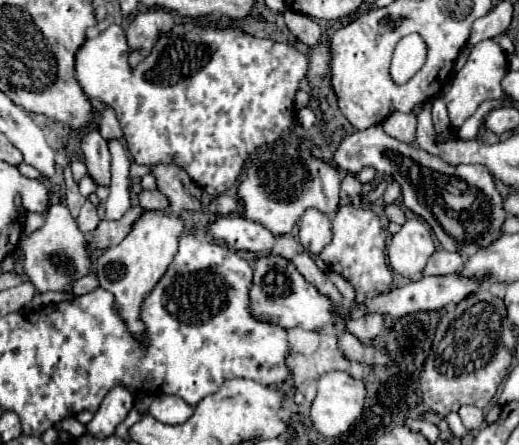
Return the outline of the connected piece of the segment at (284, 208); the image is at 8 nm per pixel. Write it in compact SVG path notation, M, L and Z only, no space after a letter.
M277 144L271 150L263 150L255 160L249 160L245 172L237 184L237 198L243 202L243 216L259 222L275 236L293 230L295 222L307 208L317 208L325 214L335 212L339 206L339 174L337 168L325 164L309 152L301 152L291 144Z

